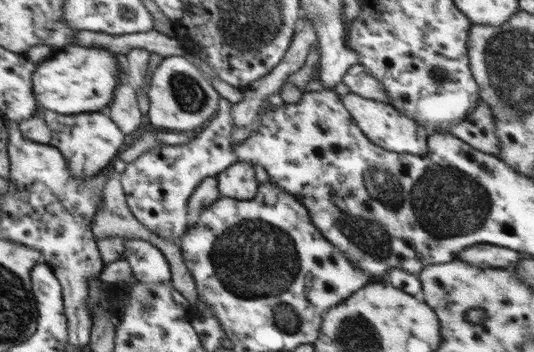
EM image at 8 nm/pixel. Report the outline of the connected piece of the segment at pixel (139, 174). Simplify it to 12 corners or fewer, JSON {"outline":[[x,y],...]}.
{"outline":[[232,103],[187,144],[158,146],[119,180],[134,217],[178,242],[206,177],[236,163]]}

